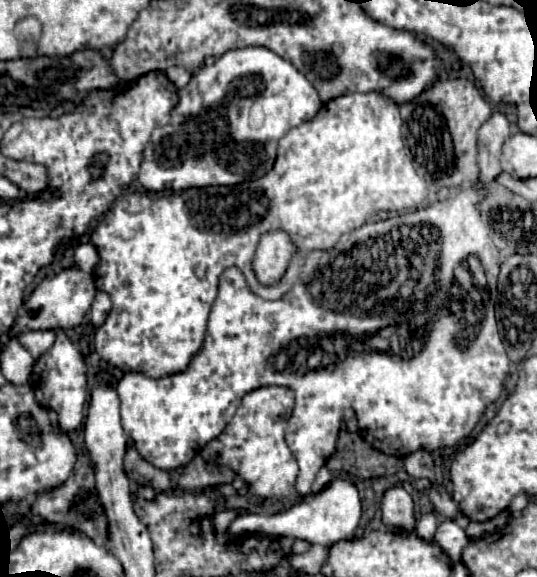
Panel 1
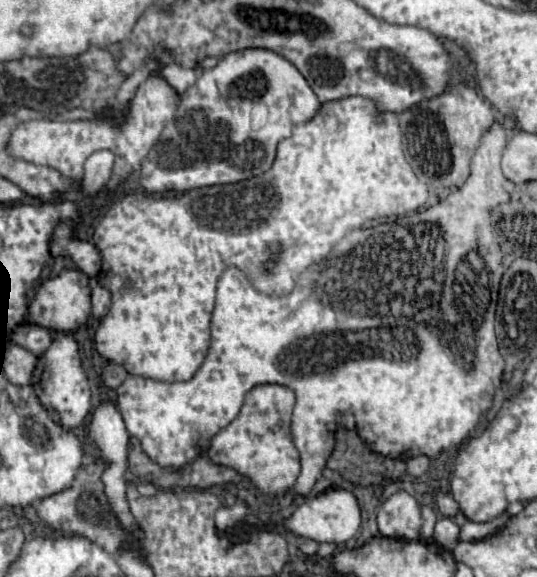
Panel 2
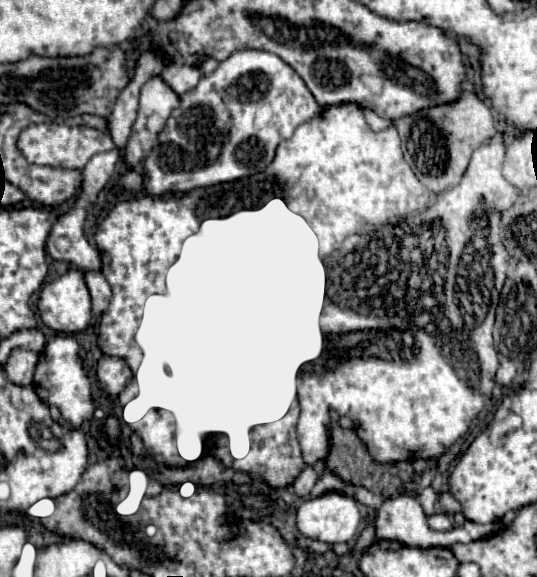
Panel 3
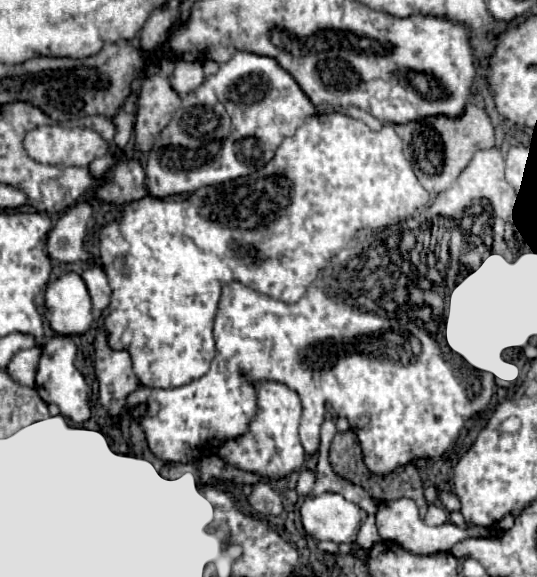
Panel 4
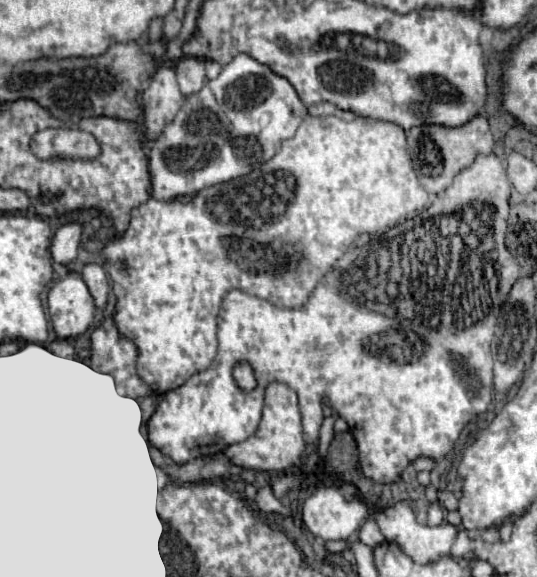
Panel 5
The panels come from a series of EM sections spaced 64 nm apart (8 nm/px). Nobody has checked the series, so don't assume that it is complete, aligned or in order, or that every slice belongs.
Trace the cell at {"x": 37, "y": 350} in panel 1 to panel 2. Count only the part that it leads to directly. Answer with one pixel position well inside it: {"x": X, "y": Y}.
{"x": 37, "y": 340}

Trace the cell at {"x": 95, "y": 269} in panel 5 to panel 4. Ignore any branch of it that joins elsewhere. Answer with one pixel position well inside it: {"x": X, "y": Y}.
{"x": 96, "y": 281}

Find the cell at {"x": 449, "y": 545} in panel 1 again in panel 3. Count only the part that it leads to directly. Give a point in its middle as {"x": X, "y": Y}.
{"x": 440, "y": 523}

